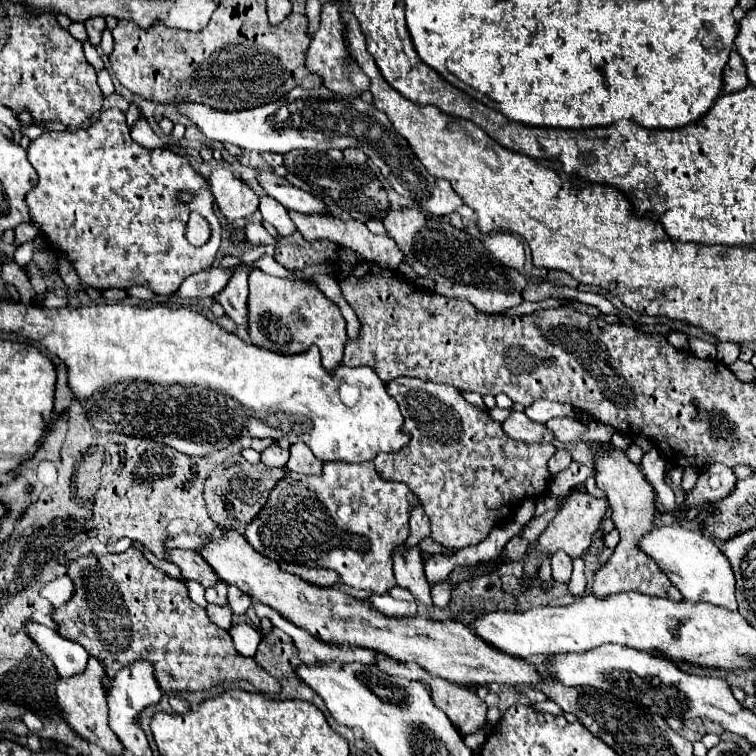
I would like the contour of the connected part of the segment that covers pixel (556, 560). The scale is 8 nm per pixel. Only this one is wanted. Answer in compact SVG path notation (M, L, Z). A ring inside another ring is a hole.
M565 555L553 557L551 559L551 571L553 571L553 581L557 581L557 583L569 583L571 571L573 571L571 559L565 557Z

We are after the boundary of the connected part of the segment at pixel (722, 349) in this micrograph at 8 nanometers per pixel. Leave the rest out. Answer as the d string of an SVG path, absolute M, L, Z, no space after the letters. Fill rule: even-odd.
M717 341L717 359L723 361L725 365L731 365L739 357L739 343L729 343L729 341Z

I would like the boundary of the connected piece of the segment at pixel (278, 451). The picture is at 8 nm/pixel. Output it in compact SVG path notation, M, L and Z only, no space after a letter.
M271 445L261 453L261 463L267 467L285 469L287 461L289 461L289 449L283 449L279 445Z

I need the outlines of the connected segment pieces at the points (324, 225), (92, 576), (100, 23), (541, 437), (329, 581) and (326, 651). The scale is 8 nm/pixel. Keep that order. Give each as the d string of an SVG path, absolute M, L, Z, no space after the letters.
M293 209L289 211L291 221L295 223L297 231L307 239L307 241L319 241L319 239L329 239L333 243L339 243L347 249L355 249L355 253L359 253L363 259L383 267L383 269L397 269L403 263L403 253L399 251L399 247L395 245L395 241L391 241L391 237L387 235L373 235L365 223L359 223L355 219L339 219L339 217L307 217L305 213L295 213Z
M131 547L119 555L87 555L69 565L69 577L75 583L75 595L67 605L55 609L53 621L59 625L59 633L79 641L89 655L99 657L105 665L107 677L113 677L119 669L131 665L131 661L147 659L155 667L155 677L163 691L207 691L225 681L251 681L263 693L279 693L281 685L265 673L251 657L239 657L227 631L213 625L203 607L193 603L187 595L185 583L169 577L167 573L149 565L139 549Z
M91 17L91 19L85 23L85 27L87 27L89 43L91 43L93 47L97 47L99 41L101 41L101 33L103 33L103 29L105 29L105 19L103 19L103 17Z
M511 411L507 421L503 423L503 431L517 441L525 443L553 443L553 431L547 429L545 423L531 421L523 411Z
M283 560L279 562L279 566L282 570L297 575L305 581L311 581L319 587L333 587L339 583L339 575L331 573L331 569L312 568Z
M253 603L257 615L263 619L267 617L275 627L279 627L281 631L285 631L297 645L297 649L301 651L301 659L303 663L309 665L317 665L317 661L321 663L353 663L353 661L361 661L361 663L371 663L375 665L375 651L371 649L361 649L361 647L343 647L343 645L329 645L323 643L319 639L315 639L311 633L295 627L293 623L289 623L287 619L283 619L275 609L263 605L263 603Z

